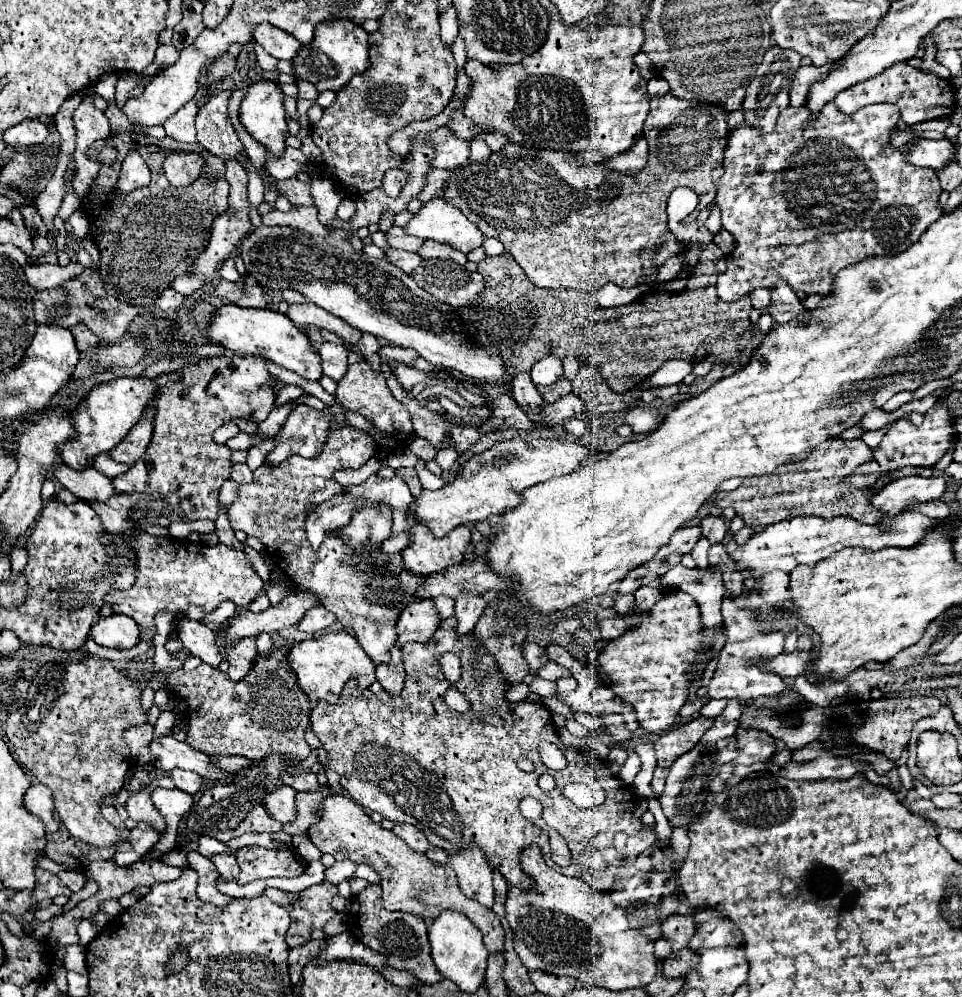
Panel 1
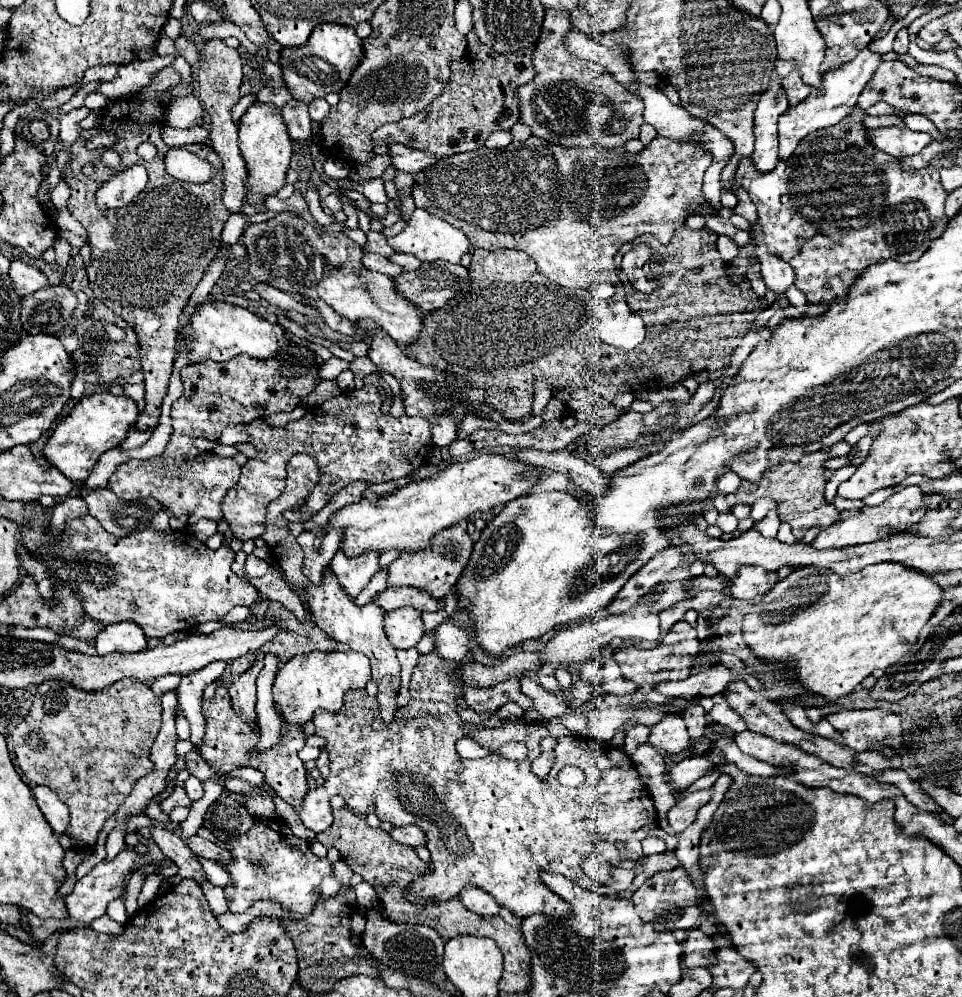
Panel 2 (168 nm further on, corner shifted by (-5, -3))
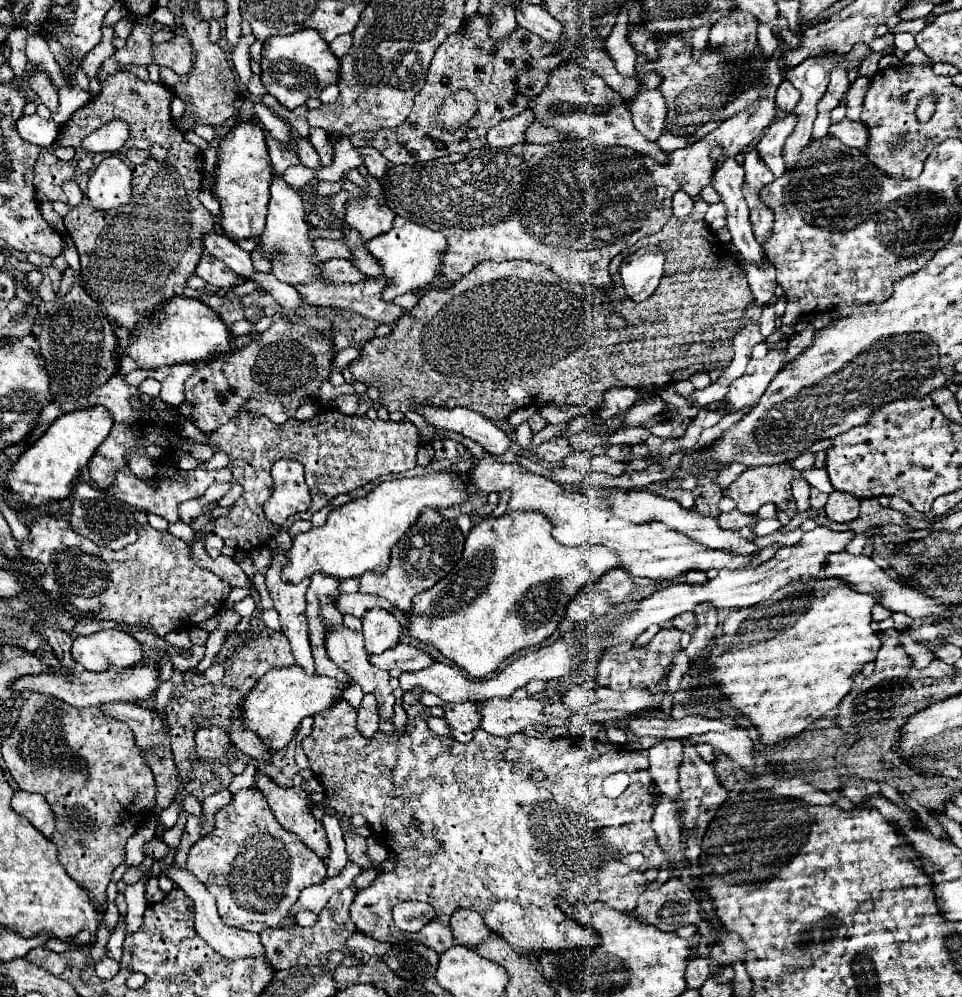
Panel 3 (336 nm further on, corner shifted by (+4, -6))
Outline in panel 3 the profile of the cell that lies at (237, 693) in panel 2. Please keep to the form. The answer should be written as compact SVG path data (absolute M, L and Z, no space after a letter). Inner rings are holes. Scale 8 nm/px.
M240 717L232 719L228 737L232 741L232 745L242 751L246 757L258 761L258 763L272 763L270 759L270 751L260 743L260 739L256 739L256 735L252 735L252 731L248 731L244 727L244 723L240 723Z

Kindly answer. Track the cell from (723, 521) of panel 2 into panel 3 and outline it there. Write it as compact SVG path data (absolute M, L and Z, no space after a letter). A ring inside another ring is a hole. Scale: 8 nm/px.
M734 509L734 511L722 513L718 517L718 523L720 523L720 527L728 527L728 529L742 529L742 527L754 527L756 519L754 519L754 515Z

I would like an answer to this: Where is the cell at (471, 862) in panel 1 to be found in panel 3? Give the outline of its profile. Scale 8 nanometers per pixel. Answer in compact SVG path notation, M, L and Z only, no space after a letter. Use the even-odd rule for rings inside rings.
M470 909L456 911L450 919L450 929L456 943L470 949L476 949L490 937L490 931L484 927L484 921L480 919L480 913Z

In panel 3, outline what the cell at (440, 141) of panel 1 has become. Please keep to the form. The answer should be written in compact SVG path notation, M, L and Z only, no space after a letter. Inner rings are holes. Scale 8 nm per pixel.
M358 147L358 153L362 155L364 167L368 169L370 175L374 175L374 177L384 175L384 171L388 169L388 161L380 155L380 151L376 151L374 147Z

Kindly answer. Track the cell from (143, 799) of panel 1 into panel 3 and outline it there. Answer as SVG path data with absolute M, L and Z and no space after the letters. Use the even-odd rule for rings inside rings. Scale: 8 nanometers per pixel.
M170 865L170 867L164 867L164 873L166 873L174 883L178 883L178 887L180 887L182 891L186 891L188 897L194 901L194 909L196 909L196 931L198 931L198 935L200 935L204 941L208 941L210 947L214 947L214 949L216 949L222 957L226 957L226 959L246 959L246 957L258 959L258 957L260 957L260 959L264 959L266 963L270 963L268 957L266 957L264 945L262 945L262 941L260 941L260 935L256 935L256 933L246 933L246 931L236 929L236 927L226 927L226 925L222 923L218 911L216 911L216 899L208 893L208 889L206 889L190 871L186 871L186 869L176 869L176 867Z

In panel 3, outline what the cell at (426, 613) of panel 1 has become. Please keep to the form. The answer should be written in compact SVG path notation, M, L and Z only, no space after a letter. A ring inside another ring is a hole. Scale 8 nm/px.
M382 607L368 609L362 617L362 635L364 635L364 649L372 653L384 653L386 649L398 645L402 635L402 625L396 621L392 613Z

